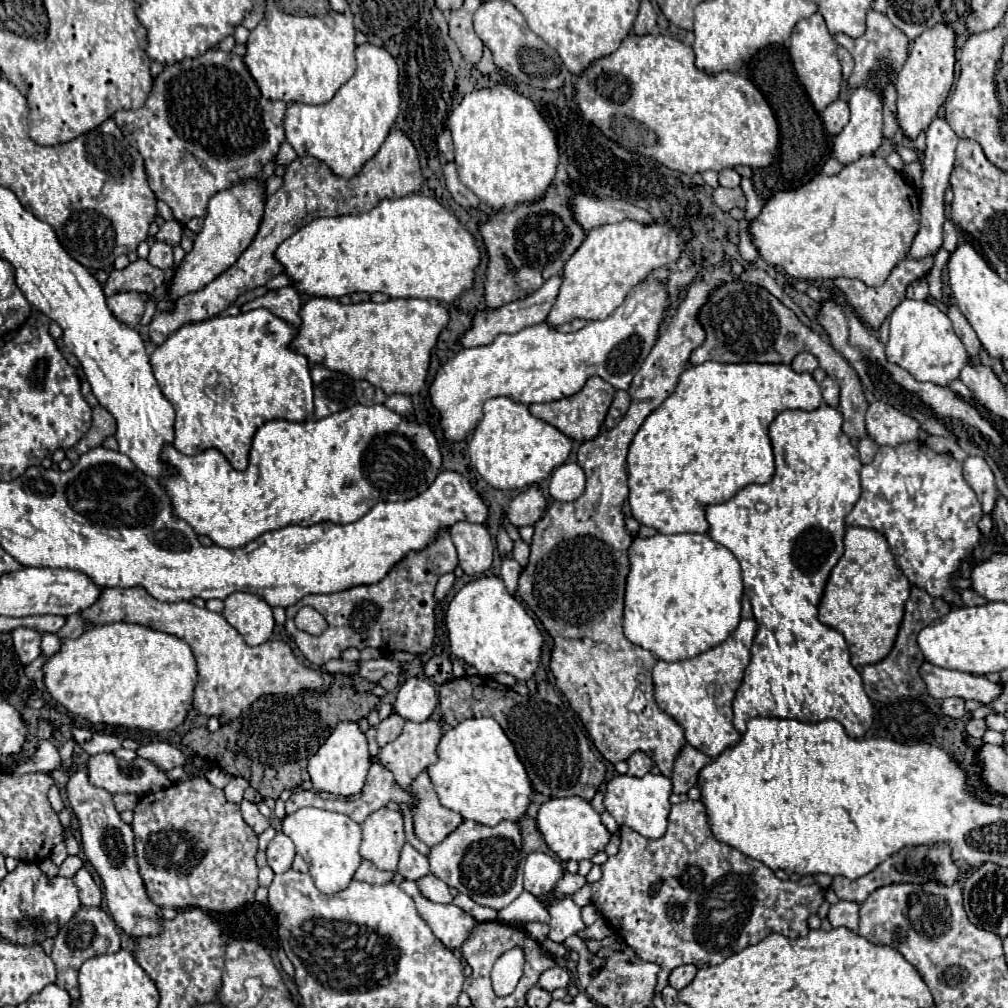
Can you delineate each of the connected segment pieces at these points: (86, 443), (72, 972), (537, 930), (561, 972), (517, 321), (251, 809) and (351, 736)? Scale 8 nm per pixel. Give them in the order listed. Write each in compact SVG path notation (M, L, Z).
M97 405L97 407L93 409L93 425L91 425L89 433L73 447L73 451L81 457L81 455L87 453L89 449L103 445L103 441L105 441L109 435L115 435L115 419L113 419L113 415L111 415L105 407Z
M81 907L69 923L65 923L59 929L59 935L55 937L55 945L51 951L51 959L57 967L57 985L63 987L73 1001L79 999L79 983L77 983L77 973L81 965L95 955L103 953L117 953L119 951L119 929L115 921L103 911L95 907Z
M541 922L528 923L525 929L531 939L539 944L542 944L549 934L549 925Z
M553 967L547 969L541 977L539 977L539 987L543 987L545 991L555 991L559 987L567 987L569 985L569 973L563 967Z
M555 275L551 277L547 283L543 283L541 289L537 289L535 293L527 295L525 299L519 299L519 301L513 301L513 303L507 303L503 305L501 309L495 309L495 311L485 311L485 313L477 313L475 319L473 319L473 327L463 335L461 343L465 347L479 347L479 345L489 345L497 335L501 333L519 333L521 329L525 327L531 327L531 325L537 325L537 323L543 323L547 321L547 315L559 295L559 287L563 283L563 275Z
M243 801L241 803L241 813L243 813L243 819L245 823L255 831L255 833L263 833L267 827L269 827L269 819L265 819L257 805L255 803L249 803L249 801Z
M343 721L335 727L335 731L321 745L321 749L309 759L309 777L313 783L313 791L333 793L339 797L357 795L357 793L361 793L361 789L365 785L369 767L371 767L371 759L369 759L369 751L367 751L365 735L361 733L357 723Z

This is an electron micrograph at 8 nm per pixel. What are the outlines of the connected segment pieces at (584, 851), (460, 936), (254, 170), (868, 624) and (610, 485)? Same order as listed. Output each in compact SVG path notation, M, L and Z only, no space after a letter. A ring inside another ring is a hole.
M563 797L543 803L537 815L537 827L543 833L549 849L555 851L563 861L591 859L595 853L605 851L607 843L611 841L609 829L601 823L601 815L581 797Z
M401 881L399 887L415 899L419 915L427 921L427 925L431 927L435 937L451 951L459 951L463 947L463 943L471 937L471 931L479 925L479 921L475 917L471 917L467 911L463 911L455 905L437 905L437 903L431 903L429 899L425 899L419 893L415 881Z
M211 49L197 59L185 59L171 67L165 67L163 73L153 81L153 89L145 105L135 111L117 111L113 119L117 127L123 131L125 139L133 147L137 147L137 151L145 155L145 159L149 157L149 161L151 161L151 147L155 147L155 141L167 145L167 133L173 131L185 143L183 145L185 151L201 161L203 171L213 175L217 191L223 191L243 179L259 175L263 165L277 155L279 145L285 141L285 129L283 129L285 109L287 109L285 101L271 101L261 95L243 57Z
M847 527L845 553L831 571L819 605L819 621L839 631L851 651L851 665L865 667L883 661L895 645L903 607L909 599L911 585L895 567L887 539L865 527Z
M703 277L695 279L689 285L687 295L683 297L675 315L671 317L671 325L667 325L661 331L649 357L641 365L639 373L633 377L633 383L629 387L631 407L625 413L625 417L621 419L621 423L617 427L609 429L605 433L605 439L603 439L603 433L599 433L595 439L581 443L579 451L577 451L577 463L583 467L583 471L587 475L585 493L571 503L553 501L551 507L545 511L545 515L533 525L535 535L533 535L533 543L531 543L531 559L519 577L519 595L533 609L533 613L541 619L541 623L545 625L545 629L549 631L549 635L555 641L555 647L551 653L551 671L555 675L557 687L563 691L569 705L573 707L573 711L579 715L579 719L587 727L599 753L607 761L619 763L619 761L627 761L635 751L643 751L655 761L655 765L659 767L659 771L665 777L671 777L673 761L677 759L679 751L683 751L683 747L687 743L685 735L683 735L683 727L673 717L669 717L665 711L661 711L655 703L651 669L657 663L657 659L649 651L643 651L641 647L627 641L623 635L623 627L621 627L625 577L629 571L627 547L633 541L631 533L625 527L625 515L621 511L623 503L629 497L627 451L629 451L629 445L631 445L635 433L643 425L643 421L673 393L681 371L689 363L691 351L697 349L699 345L703 345L705 331L697 319L699 307L703 307L703 303L707 303L711 291L715 291L715 287L721 287L721 285L723 285L723 281L719 281L719 279L705 281ZM637 691L651 707L649 717L645 713L629 711L629 703L635 699Z

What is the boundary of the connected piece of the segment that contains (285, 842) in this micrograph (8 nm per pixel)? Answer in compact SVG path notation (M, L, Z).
M277 833L267 845L267 863L269 863L269 867L275 873L283 873L291 867L293 857L295 857L293 841L287 835Z

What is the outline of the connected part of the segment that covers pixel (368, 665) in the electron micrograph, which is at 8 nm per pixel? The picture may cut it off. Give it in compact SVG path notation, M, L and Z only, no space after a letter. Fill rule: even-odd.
M381 657L381 659L371 659L371 661L361 661L361 669L359 675L369 679L369 681L379 681L383 675L387 673L395 673L401 675L403 673L403 663L389 659L389 657Z

